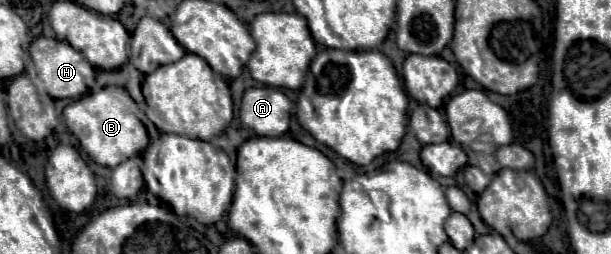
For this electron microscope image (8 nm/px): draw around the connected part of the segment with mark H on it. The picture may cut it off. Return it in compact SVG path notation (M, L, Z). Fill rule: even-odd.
M56 33L54 34L54 38L38 37L30 45L30 57L36 65L38 77L42 79L42 83L46 87L46 93L52 99L62 99L62 97L76 99L76 97L86 94L93 86L98 71L107 69L92 67L90 61L80 51L76 51L68 41L62 41L56 37Z

